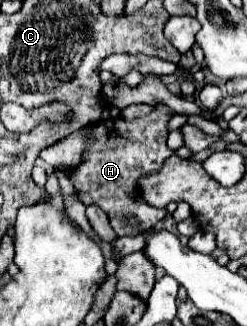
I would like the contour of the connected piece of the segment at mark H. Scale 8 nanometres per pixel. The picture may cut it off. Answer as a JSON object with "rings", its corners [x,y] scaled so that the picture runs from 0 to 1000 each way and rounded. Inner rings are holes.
{"rings":[[[636,319],[619,331],[619,344],[603,344],[595,356],[579,356],[563,368],[522,374],[522,368],[498,368],[490,356],[401,368],[368,393],[377,436],[336,466],[328,497],[296,515],[255,509],[255,503],[231,509],[231,521],[263,528],[287,546],[287,558],[320,595],[320,613],[344,632],[393,626],[441,663],[449,699],[466,706],[474,724],[571,718],[571,712],[619,699],[644,675],[660,675],[684,656],[668,638],[619,638],[571,607],[563,546],[579,546],[587,534],[636,528],[660,509],[660,497],[700,472],[700,460],[684,460],[684,448],[676,448],[676,417],[684,417],[676,380],[700,356],[709,356],[709,344],[692,331],[676,331],[668,319]],[[538,663],[563,675],[563,687],[547,699],[506,687],[506,675],[522,675]]]}

